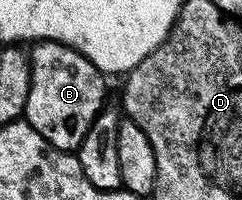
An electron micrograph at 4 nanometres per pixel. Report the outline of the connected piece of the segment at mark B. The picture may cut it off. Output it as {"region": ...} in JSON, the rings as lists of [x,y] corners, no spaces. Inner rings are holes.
{"region":[[[45,39],[30,48],[31,88],[25,118],[49,145],[62,151],[78,152],[89,125],[103,110],[107,99],[107,83],[104,72],[93,65],[79,51],[69,45]],[[104,79],[104,80],[103,80]],[[107,99],[107,100],[106,100]]]}

